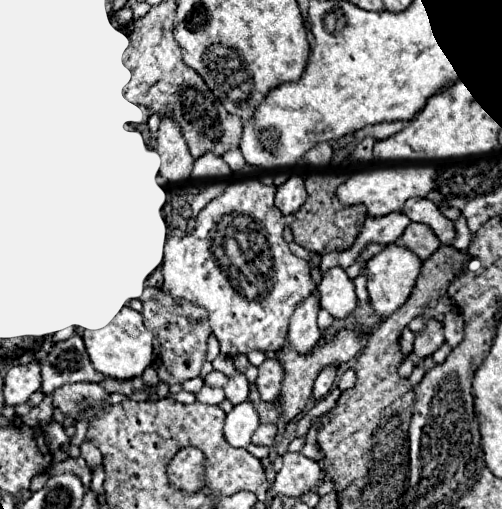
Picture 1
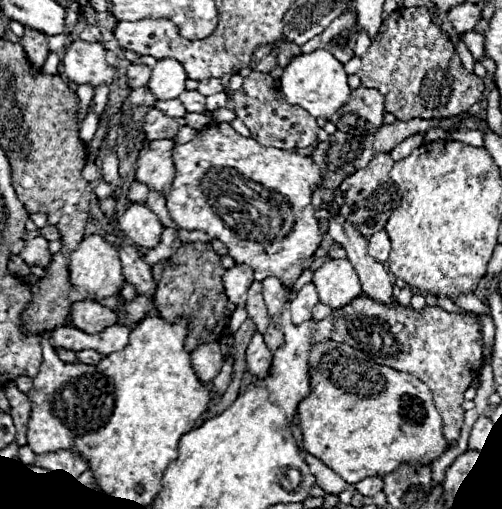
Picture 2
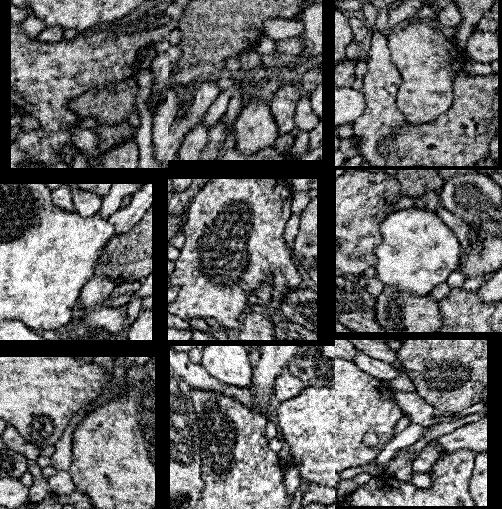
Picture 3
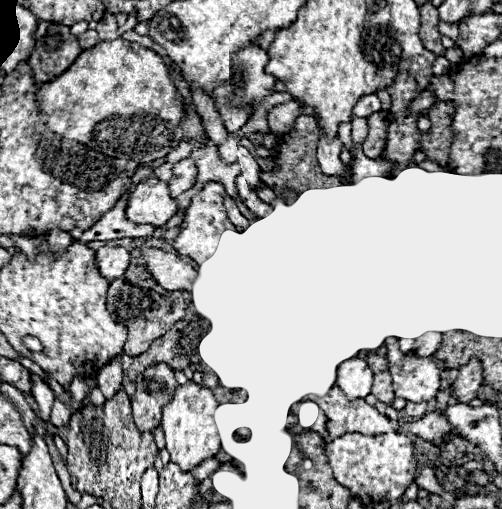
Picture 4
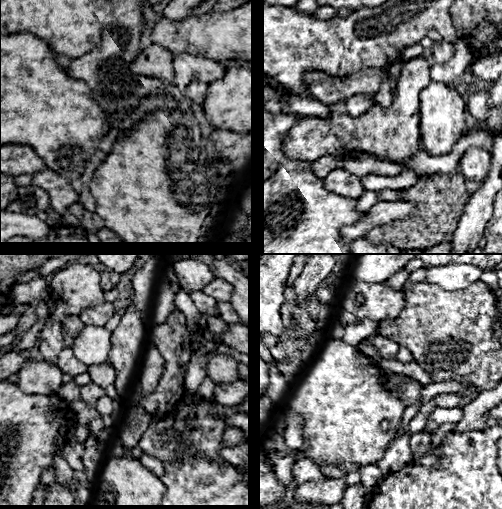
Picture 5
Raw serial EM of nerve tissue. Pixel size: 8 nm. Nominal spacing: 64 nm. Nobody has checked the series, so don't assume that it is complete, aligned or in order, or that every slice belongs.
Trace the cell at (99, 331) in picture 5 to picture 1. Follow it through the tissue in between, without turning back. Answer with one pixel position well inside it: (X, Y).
(241, 422)

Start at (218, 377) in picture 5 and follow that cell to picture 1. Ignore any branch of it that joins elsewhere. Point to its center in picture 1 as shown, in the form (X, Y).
(91, 455)

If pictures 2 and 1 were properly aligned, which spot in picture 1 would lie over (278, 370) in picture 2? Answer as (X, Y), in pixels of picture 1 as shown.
(299, 129)

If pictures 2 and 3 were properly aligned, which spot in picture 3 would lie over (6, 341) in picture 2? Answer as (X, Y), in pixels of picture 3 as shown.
(64, 92)

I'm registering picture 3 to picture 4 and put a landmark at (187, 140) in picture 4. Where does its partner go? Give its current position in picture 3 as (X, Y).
(142, 366)

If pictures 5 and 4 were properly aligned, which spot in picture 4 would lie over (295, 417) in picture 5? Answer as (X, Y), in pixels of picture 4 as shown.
(53, 272)

